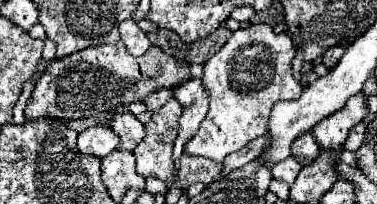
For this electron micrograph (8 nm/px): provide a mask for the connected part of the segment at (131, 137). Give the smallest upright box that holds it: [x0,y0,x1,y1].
[111,112,145,150]

